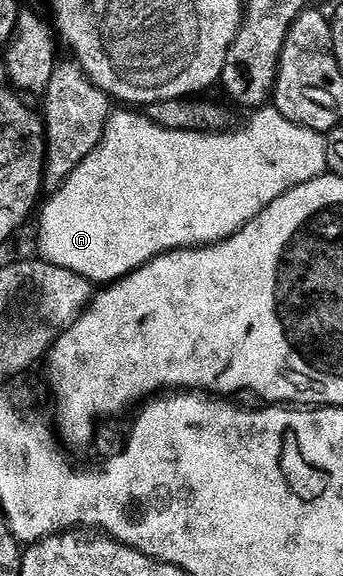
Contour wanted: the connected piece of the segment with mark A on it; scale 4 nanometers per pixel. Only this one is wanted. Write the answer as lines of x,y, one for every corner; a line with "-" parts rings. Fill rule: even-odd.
126,107
119,109
122,109
119,113
111,112
107,116
106,123
102,127
102,138
92,151
92,155
88,155
88,159
84,159
84,163
80,163
80,167
76,167
76,171
72,171
72,175
68,175
68,179
59,189
53,190
45,198
36,217
36,222
38,221
37,256
56,267
64,267
68,271
76,271
76,275
84,275
84,279
93,281
98,287
105,287
112,281
127,277
132,271
144,267
144,263
165,253
170,253
174,249
197,249
203,245
215,245
217,241
228,239
233,233
239,233
256,215
260,215
260,211
264,207
268,207
273,201
280,199
280,195
284,195
298,185
321,177
327,172
324,159
325,136
315,130
309,130
308,127
290,122
275,107
259,107
253,110
249,114
250,122
243,129
236,130
237,128
235,128
233,131
224,133
189,133
188,131
165,129
163,125
158,125
150,120
149,116
142,114
141,117
138,114
141,112
131,111

